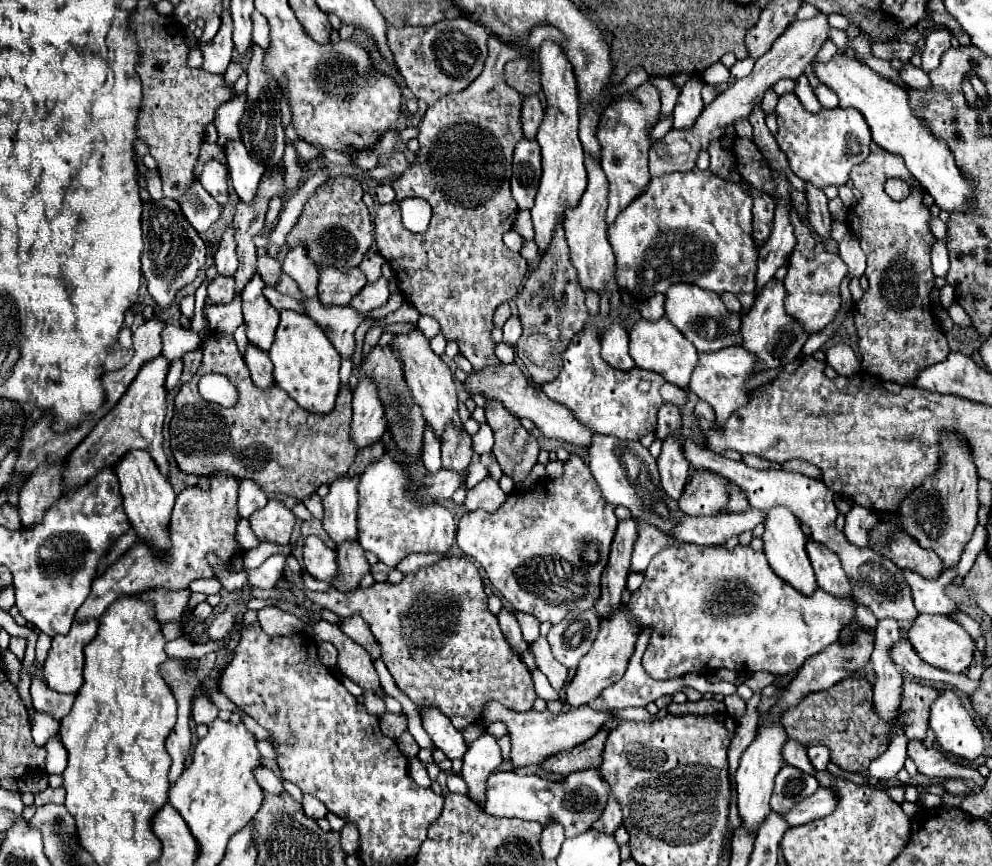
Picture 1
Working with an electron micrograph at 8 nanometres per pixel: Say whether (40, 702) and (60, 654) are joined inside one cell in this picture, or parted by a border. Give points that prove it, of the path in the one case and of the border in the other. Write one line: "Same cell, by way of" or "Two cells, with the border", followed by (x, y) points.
Two cells, with the border (44, 680), (44, 682), (46, 682), (47, 684), (47, 687), (50, 687), (51, 689), (58, 691), (59, 693), (76, 694)

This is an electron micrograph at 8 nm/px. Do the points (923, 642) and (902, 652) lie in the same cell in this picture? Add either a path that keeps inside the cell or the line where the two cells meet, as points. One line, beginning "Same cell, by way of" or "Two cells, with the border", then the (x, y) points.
Two cells, with the border (906, 636), (910, 644), (915, 648), (918, 656), (925, 663), (953, 673)

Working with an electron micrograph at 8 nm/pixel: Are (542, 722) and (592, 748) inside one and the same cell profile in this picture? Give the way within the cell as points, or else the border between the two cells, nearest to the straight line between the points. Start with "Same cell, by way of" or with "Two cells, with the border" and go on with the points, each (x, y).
Two cells, with the border (539, 766), (555, 753), (570, 751), (577, 745), (582, 745), (587, 739), (593, 737), (601, 727), (605, 726), (610, 730)

